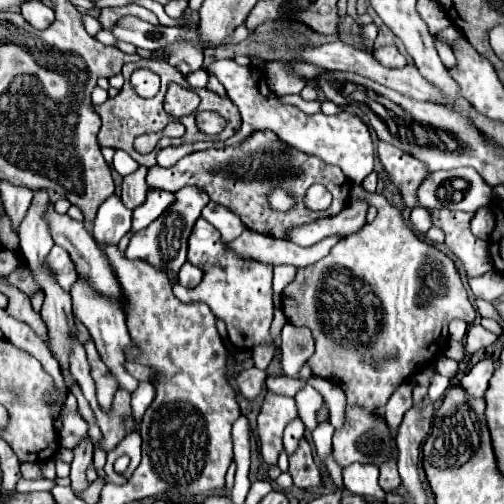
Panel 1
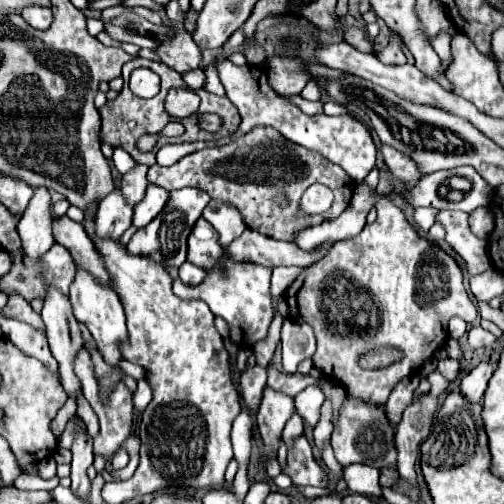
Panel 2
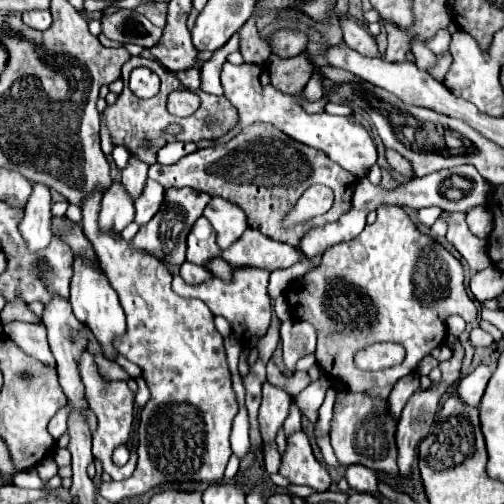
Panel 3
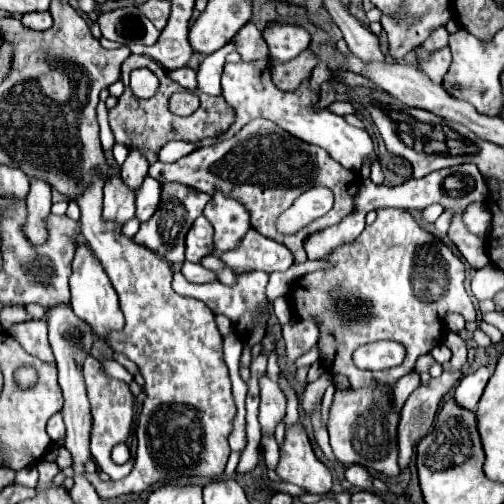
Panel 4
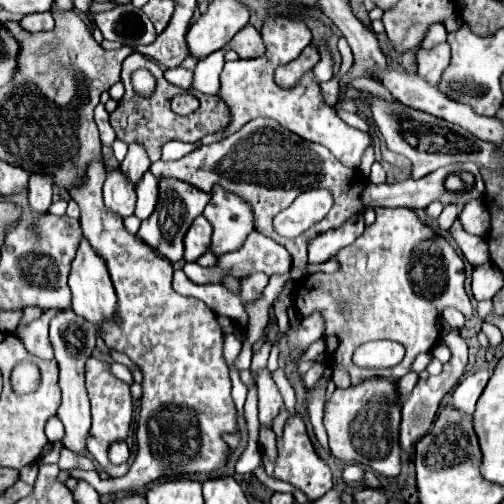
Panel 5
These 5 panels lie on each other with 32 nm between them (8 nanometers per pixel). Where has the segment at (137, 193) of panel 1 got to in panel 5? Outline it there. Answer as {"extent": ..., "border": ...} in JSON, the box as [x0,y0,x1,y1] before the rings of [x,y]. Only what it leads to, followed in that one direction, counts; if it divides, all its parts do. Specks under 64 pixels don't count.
{"extent":[120,144,150,184],"border":[[[130,144],[128,146],[128,154],[126,158],[120,162],[120,168],[122,172],[128,176],[128,180],[132,184],[136,184],[136,180],[140,180],[140,176],[144,176],[144,172],[150,168],[150,160],[148,160],[148,154],[144,150],[142,144]]]}

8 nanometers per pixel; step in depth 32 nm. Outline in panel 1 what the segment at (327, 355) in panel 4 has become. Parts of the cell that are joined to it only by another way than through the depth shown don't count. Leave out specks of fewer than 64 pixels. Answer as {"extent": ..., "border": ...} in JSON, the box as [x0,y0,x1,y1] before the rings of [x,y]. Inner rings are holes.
{"extent":[282,185,476,410],"border":[[[353,185],[350,201],[360,198],[376,206],[376,220],[366,224],[360,232],[342,238],[324,260],[308,268],[300,268],[294,282],[286,286],[282,302],[286,318],[294,326],[308,326],[316,338],[316,352],[308,360],[312,372],[324,380],[342,382],[338,386],[346,392],[348,404],[360,404],[364,408],[378,410],[388,402],[404,378],[418,374],[430,360],[434,362],[446,350],[450,320],[460,318],[472,324],[476,318],[476,308],[468,300],[460,272],[456,270],[452,258],[422,242],[410,230],[410,226],[404,224],[402,212],[382,194],[368,193],[361,185]],[[394,354],[396,360],[384,360],[376,366],[368,366],[368,356],[378,358]]]}

